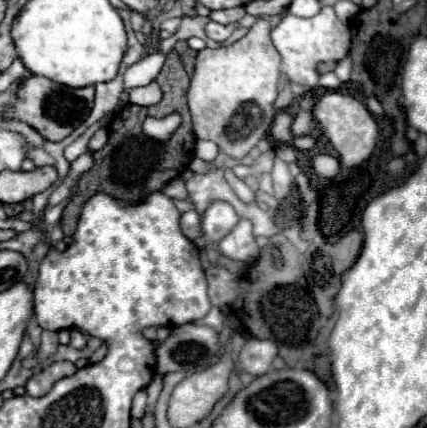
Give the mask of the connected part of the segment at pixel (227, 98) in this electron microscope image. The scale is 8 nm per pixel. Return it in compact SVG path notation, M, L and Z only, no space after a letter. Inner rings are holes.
M259 18L249 32L237 40L231 46L219 46L219 48L205 48L197 54L197 64L195 64L195 74L191 78L187 102L193 118L193 132L199 140L213 140L221 152L233 156L233 158L243 158L251 148L259 144L259 140L265 138L265 134L271 128L275 110L273 102L277 98L277 86L279 86L279 64L281 56L275 50L271 38L269 38L269 22Z

